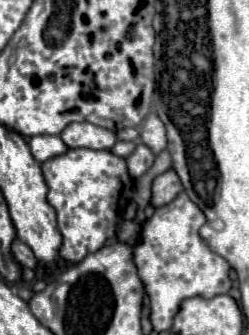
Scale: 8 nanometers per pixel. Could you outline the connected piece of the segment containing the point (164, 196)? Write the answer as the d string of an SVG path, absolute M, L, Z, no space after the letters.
M168 169L168 171L164 171L162 175L158 175L154 179L150 203L154 207L162 207L164 203L170 203L180 191L182 191L182 183L180 183L176 171L174 169Z

